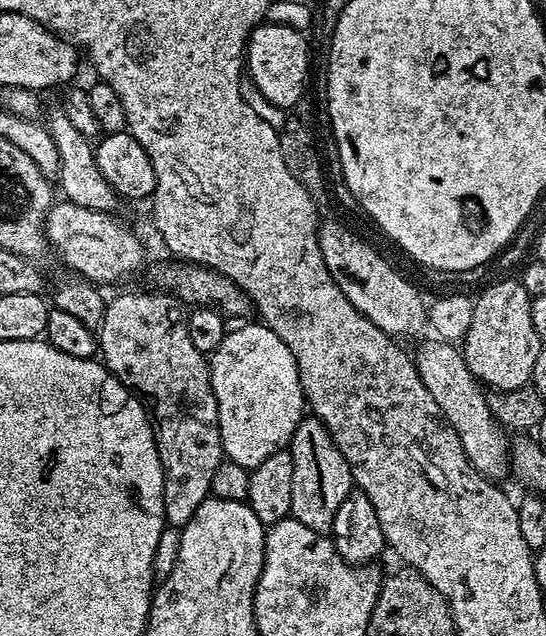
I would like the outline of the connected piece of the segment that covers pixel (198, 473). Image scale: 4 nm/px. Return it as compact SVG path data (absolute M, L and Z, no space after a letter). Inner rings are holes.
M123 292L120 296L110 297L105 318L101 318L97 329L97 352L107 369L138 396L151 417L151 429L163 467L165 521L170 527L182 530L189 518L197 514L197 506L211 495L213 470L217 470L225 457L217 398L211 385L211 365L205 353L189 342L184 309L178 303L171 304L172 297L167 296L158 296L155 292Z

